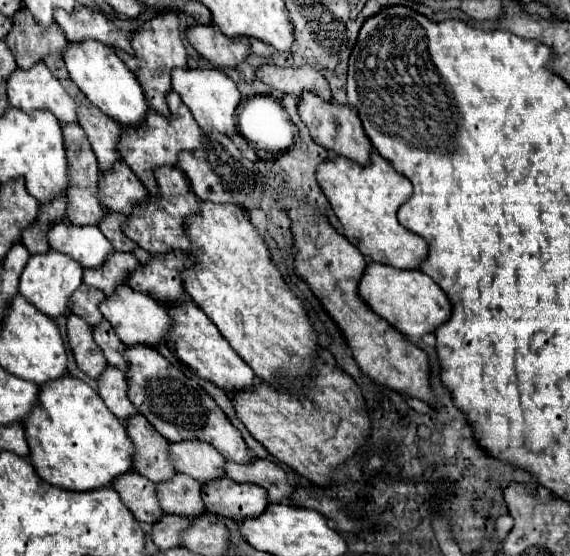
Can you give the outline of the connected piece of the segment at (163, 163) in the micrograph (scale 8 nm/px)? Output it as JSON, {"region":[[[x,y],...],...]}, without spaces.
{"region":[[[171,91],[167,95],[167,105],[171,111],[169,119],[159,115],[157,111],[149,111],[145,125],[139,129],[123,129],[121,145],[117,145],[123,161],[131,167],[131,171],[141,179],[141,183],[147,187],[149,195],[153,195],[153,197],[159,191],[157,179],[155,179],[155,169],[157,167],[175,167],[179,161],[179,153],[197,151],[197,147],[201,147],[201,137],[203,137],[191,111],[185,107],[185,103],[181,101],[181,97],[175,91]]]}

